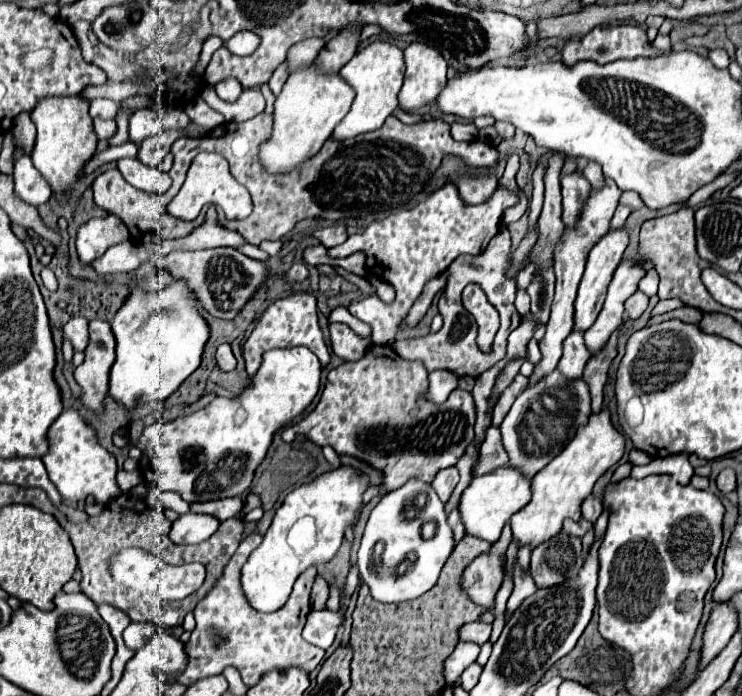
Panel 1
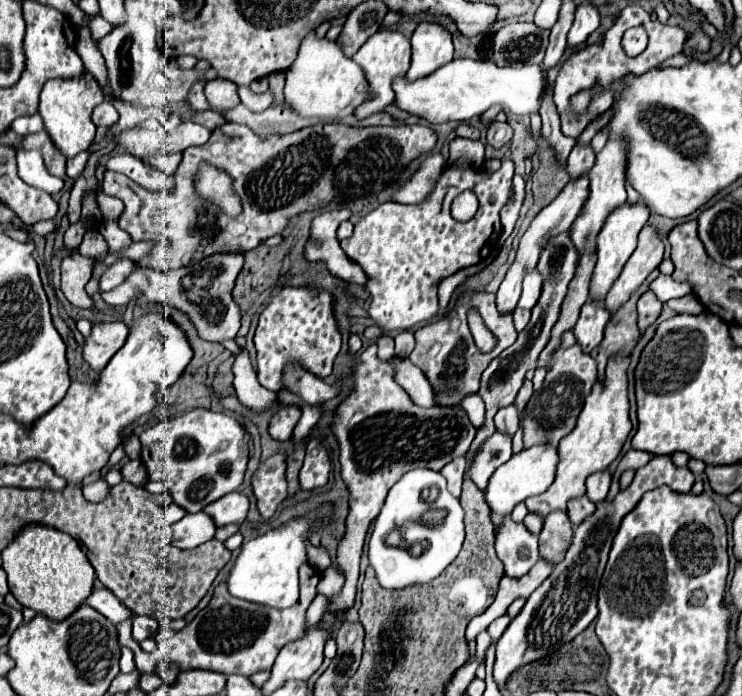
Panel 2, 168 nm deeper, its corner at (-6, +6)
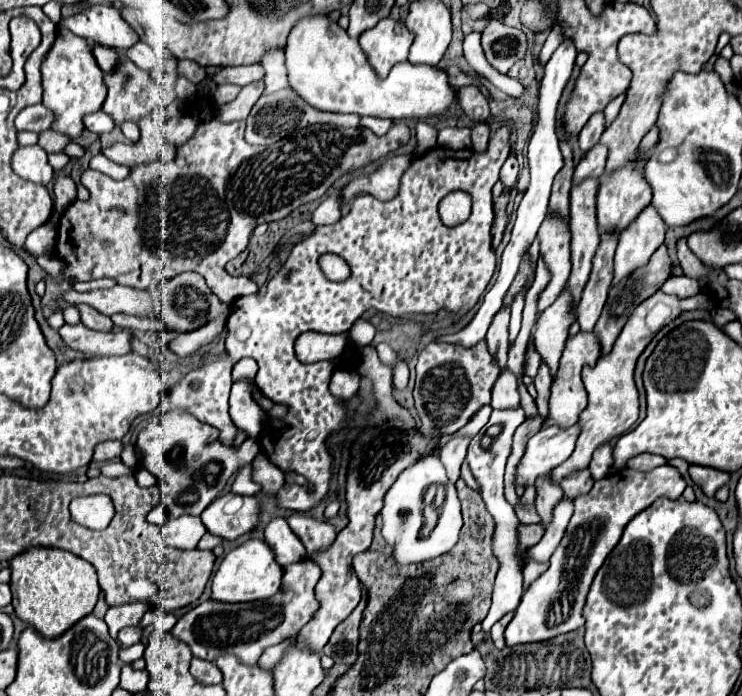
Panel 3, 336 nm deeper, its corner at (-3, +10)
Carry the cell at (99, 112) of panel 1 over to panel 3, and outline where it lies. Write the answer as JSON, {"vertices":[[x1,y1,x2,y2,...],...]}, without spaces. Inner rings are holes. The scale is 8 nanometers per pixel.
{"vertices":[[96,111,92,115,84,115,84,127,96,135,102,135,102,133,110,133,114,129,114,121,104,111]]}

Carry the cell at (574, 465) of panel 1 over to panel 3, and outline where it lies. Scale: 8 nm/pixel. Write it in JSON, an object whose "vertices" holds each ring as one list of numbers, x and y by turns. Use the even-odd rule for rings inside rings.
{"vertices":[[658,291,654,297,642,301,642,305,638,305,632,311,632,317,626,321,620,337,614,343,614,349,608,355,600,357,592,369,590,367,582,369,582,381,584,381,584,387,588,391,588,407,580,415,582,433,576,441,574,453,550,473,554,483,560,483,566,475,570,475,574,471,586,469,590,465,594,449,598,449,604,441,612,441,614,437,620,437,636,423,638,411,640,411,640,401,638,401,640,395,638,395,638,387,634,381,634,369,636,369,638,357,642,355,646,345,652,341,652,337,662,327,666,327,676,317,680,317,684,311,706,307,706,301,708,301,708,297,702,293,688,297,688,299,680,299,680,297,666,295,666,293]]}

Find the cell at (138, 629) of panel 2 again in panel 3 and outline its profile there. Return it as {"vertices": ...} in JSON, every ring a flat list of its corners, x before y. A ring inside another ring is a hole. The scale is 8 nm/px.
{"vertices":[[124,627,124,629,118,631,116,641,120,643,120,647,130,647,130,645,140,641,140,635,142,635,140,627]]}

